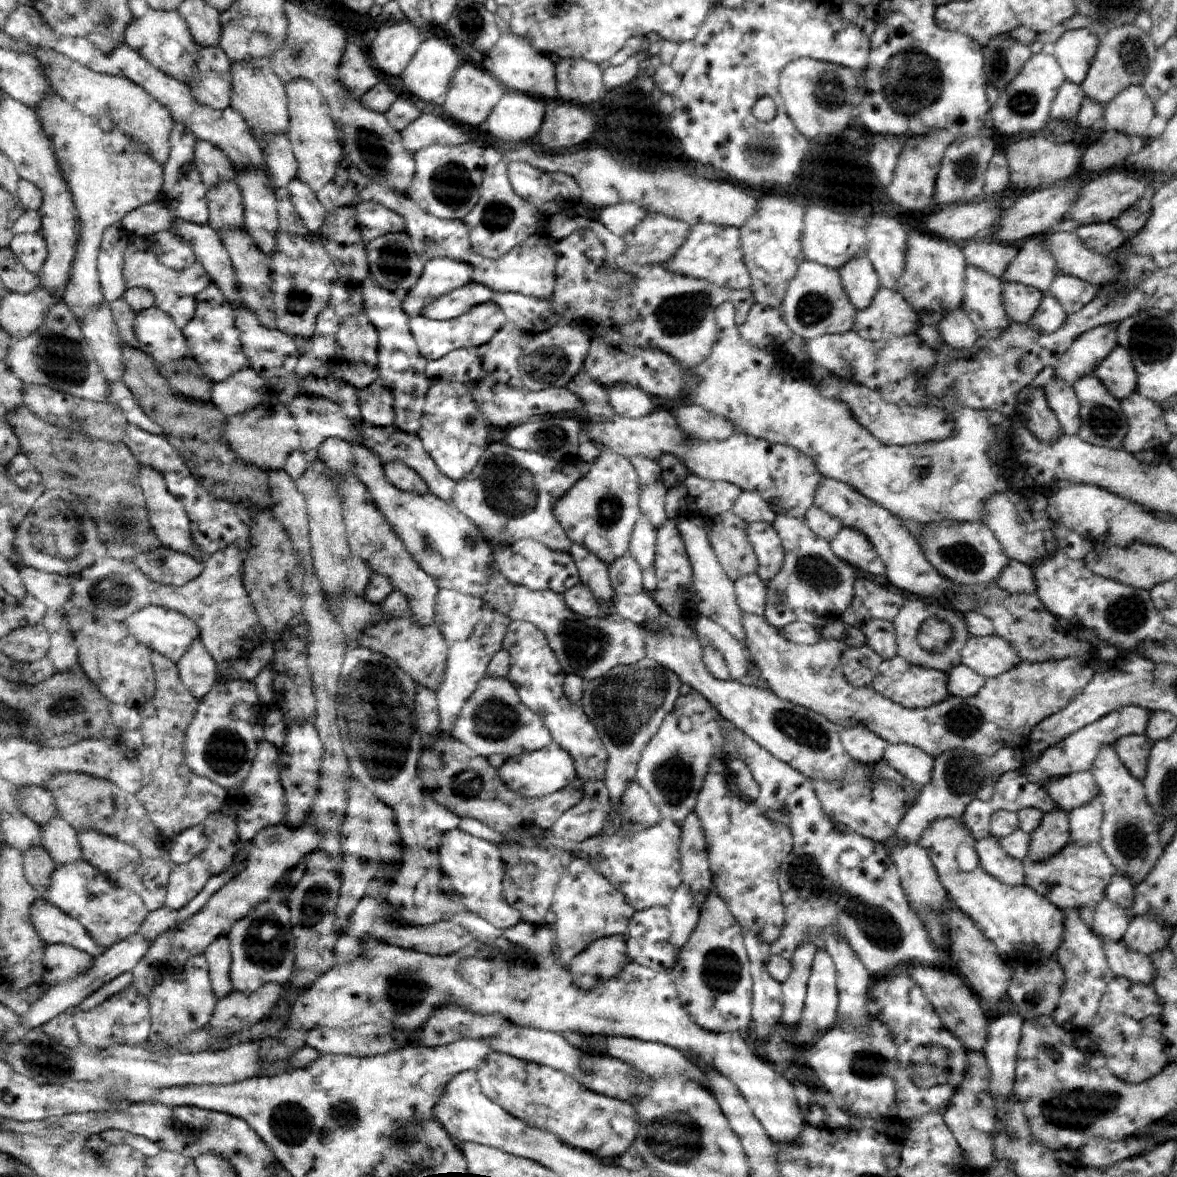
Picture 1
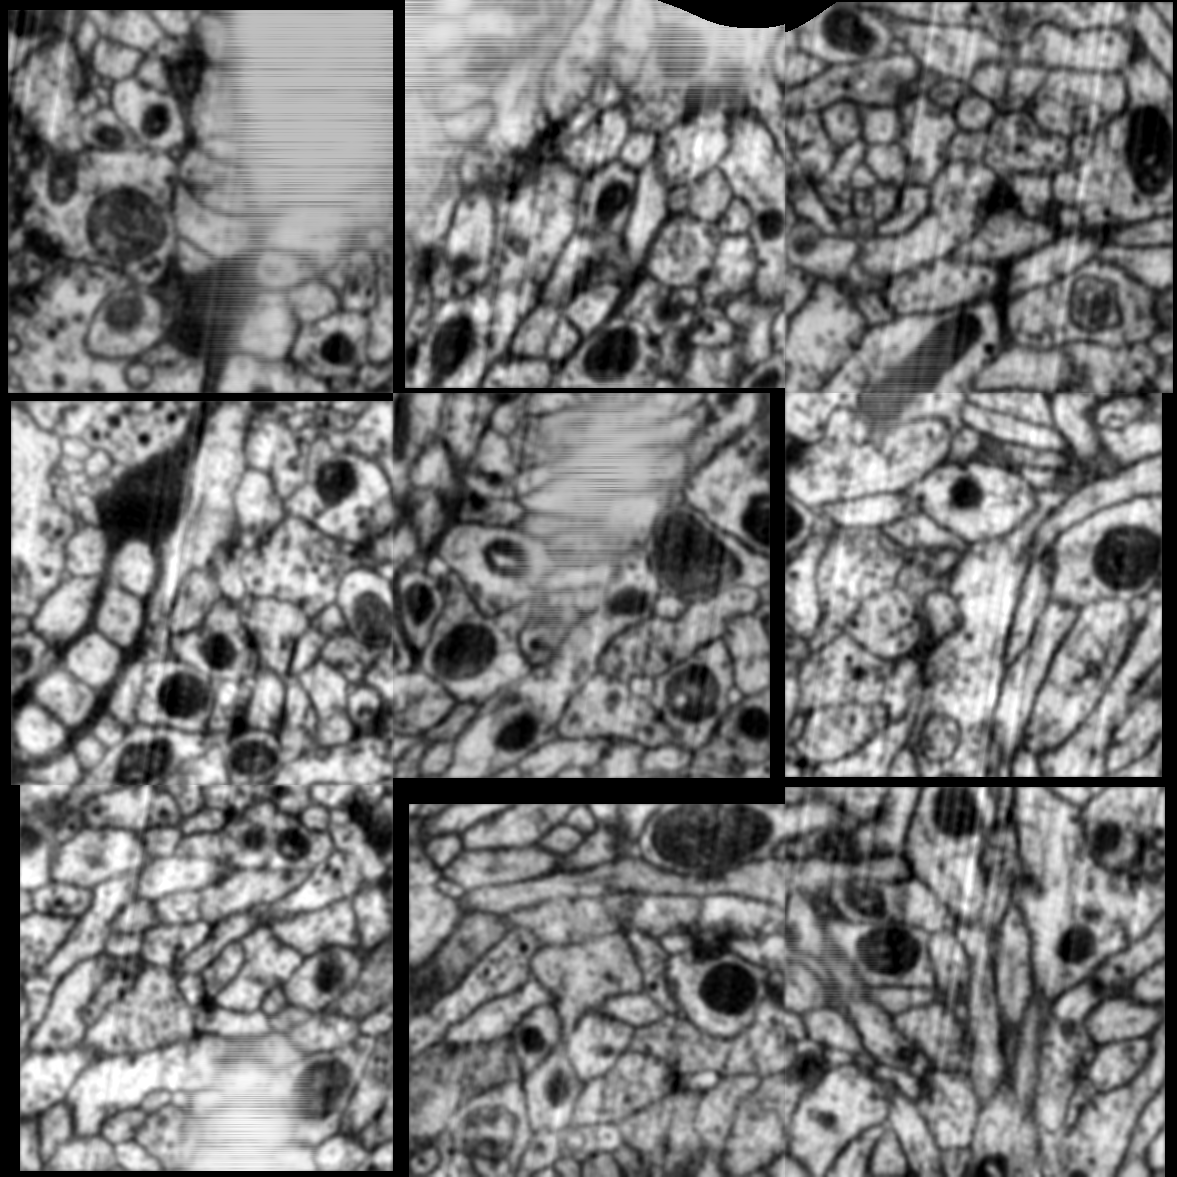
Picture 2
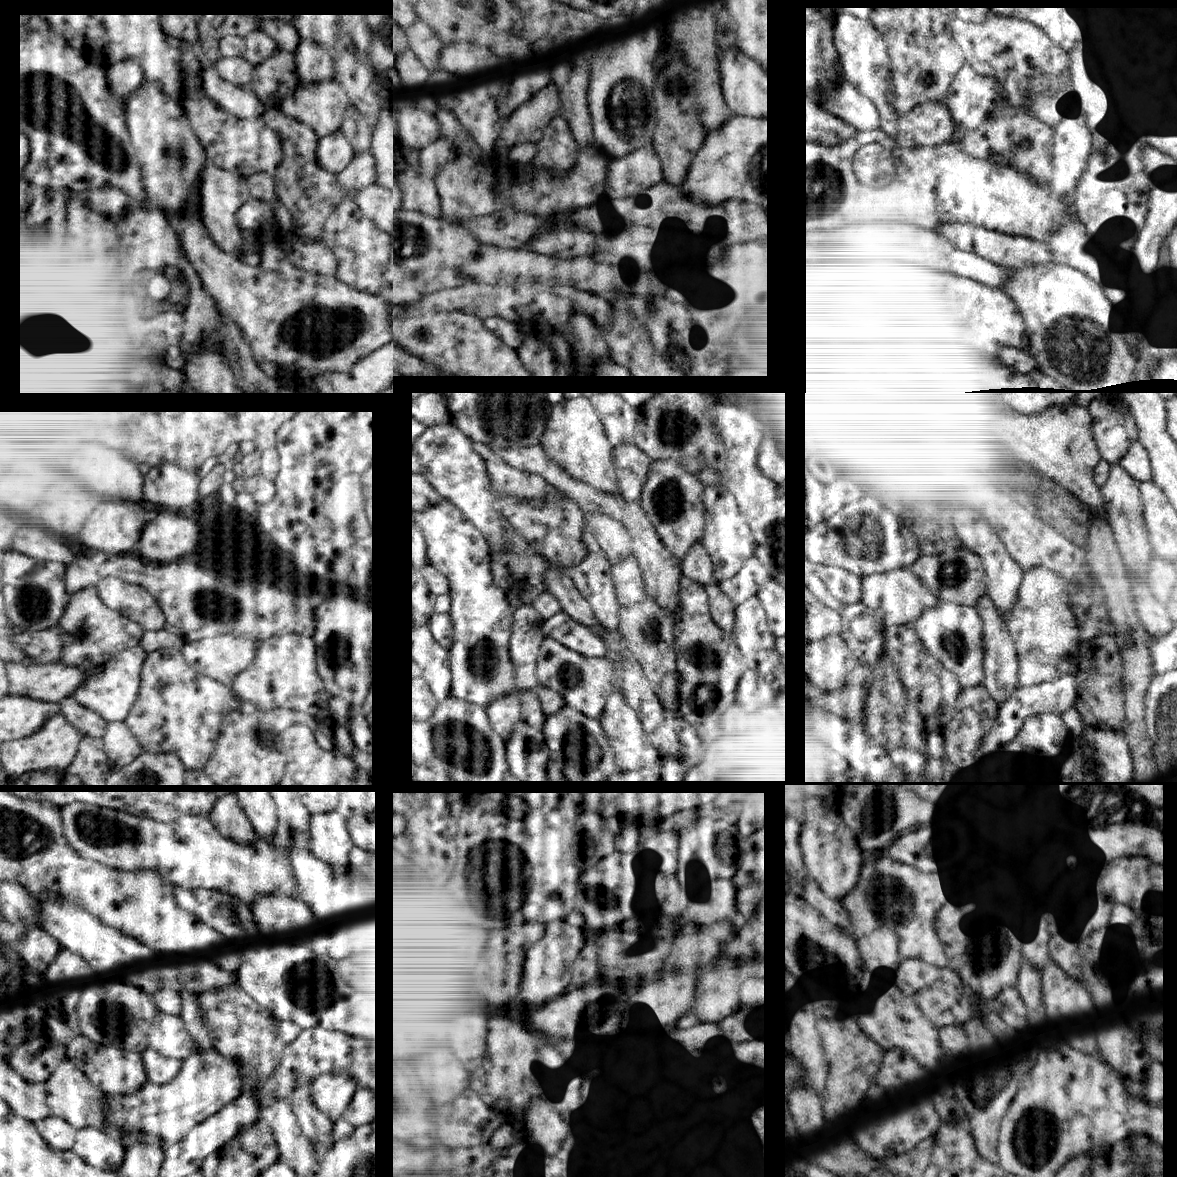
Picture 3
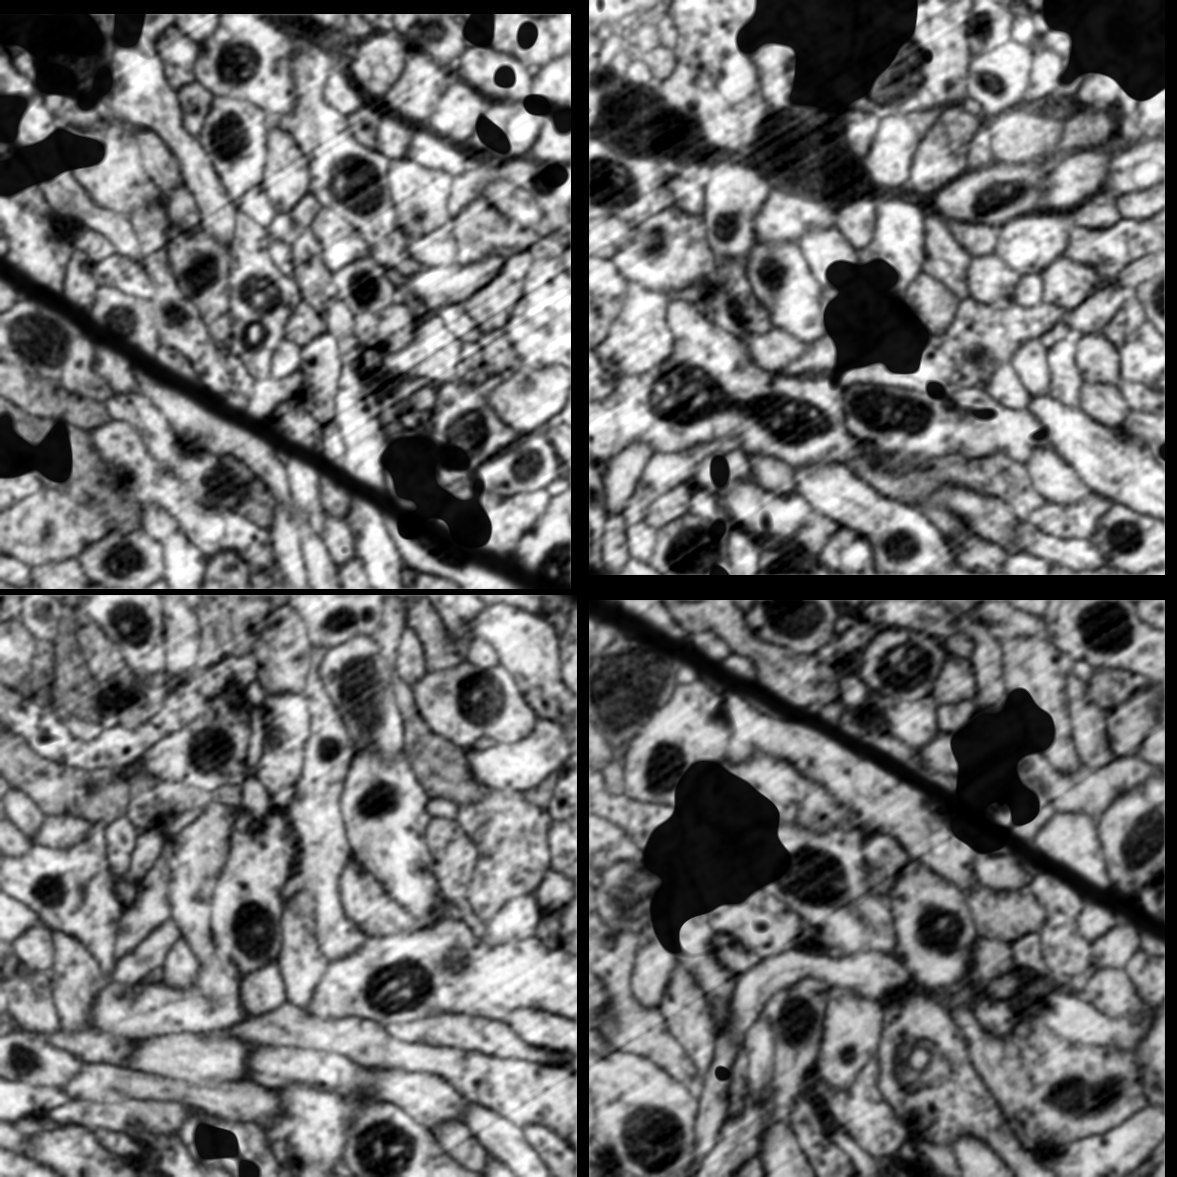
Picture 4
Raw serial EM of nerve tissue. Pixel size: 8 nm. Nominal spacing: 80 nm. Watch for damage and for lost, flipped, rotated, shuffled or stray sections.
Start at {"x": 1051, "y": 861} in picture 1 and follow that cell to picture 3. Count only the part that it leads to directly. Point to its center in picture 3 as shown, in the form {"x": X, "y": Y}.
{"x": 323, "y": 108}

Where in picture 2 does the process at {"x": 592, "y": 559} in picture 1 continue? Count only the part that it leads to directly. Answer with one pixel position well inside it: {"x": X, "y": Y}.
{"x": 574, "y": 577}

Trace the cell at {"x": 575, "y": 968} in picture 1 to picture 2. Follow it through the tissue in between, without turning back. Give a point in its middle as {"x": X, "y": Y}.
{"x": 943, "y": 611}

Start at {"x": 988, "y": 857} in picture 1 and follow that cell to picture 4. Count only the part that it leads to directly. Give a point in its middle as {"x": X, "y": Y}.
{"x": 1003, "y": 874}

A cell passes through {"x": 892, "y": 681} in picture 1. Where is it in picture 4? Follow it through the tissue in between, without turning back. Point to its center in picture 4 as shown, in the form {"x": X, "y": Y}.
{"x": 917, "y": 723}

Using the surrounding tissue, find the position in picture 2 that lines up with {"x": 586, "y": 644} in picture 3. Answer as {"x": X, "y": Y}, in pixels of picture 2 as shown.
{"x": 229, "y": 960}

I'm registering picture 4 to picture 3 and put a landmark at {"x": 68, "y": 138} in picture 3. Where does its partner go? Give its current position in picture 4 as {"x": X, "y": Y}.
{"x": 831, "y": 912}

